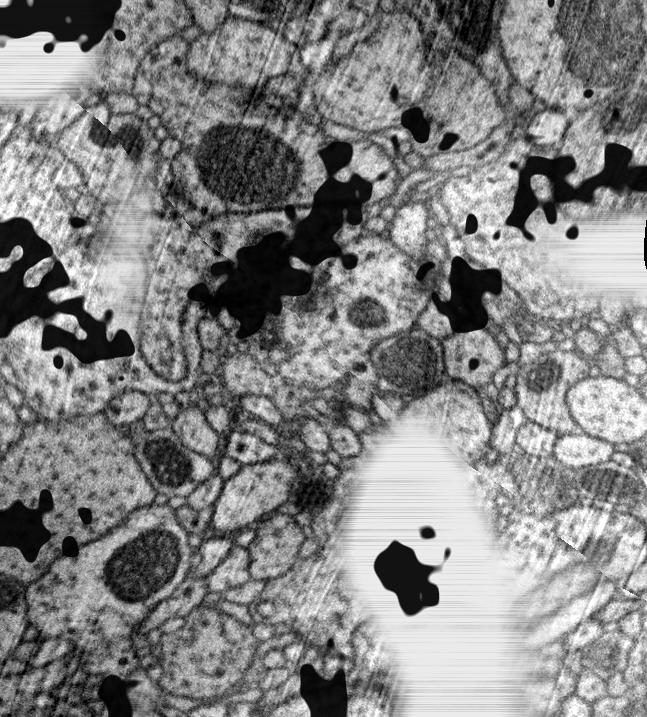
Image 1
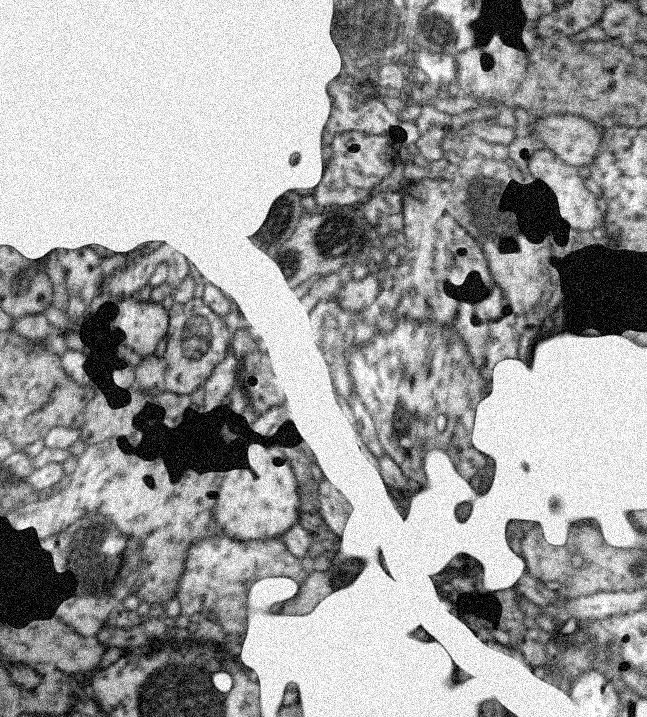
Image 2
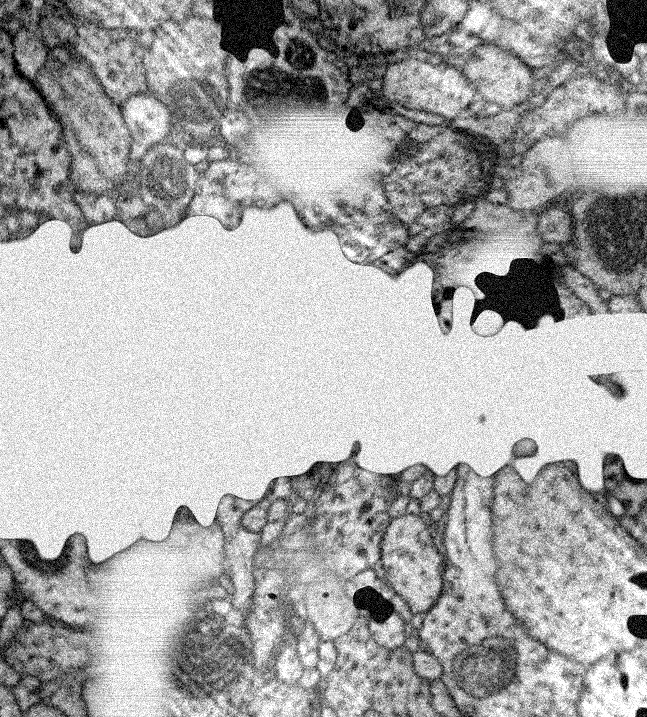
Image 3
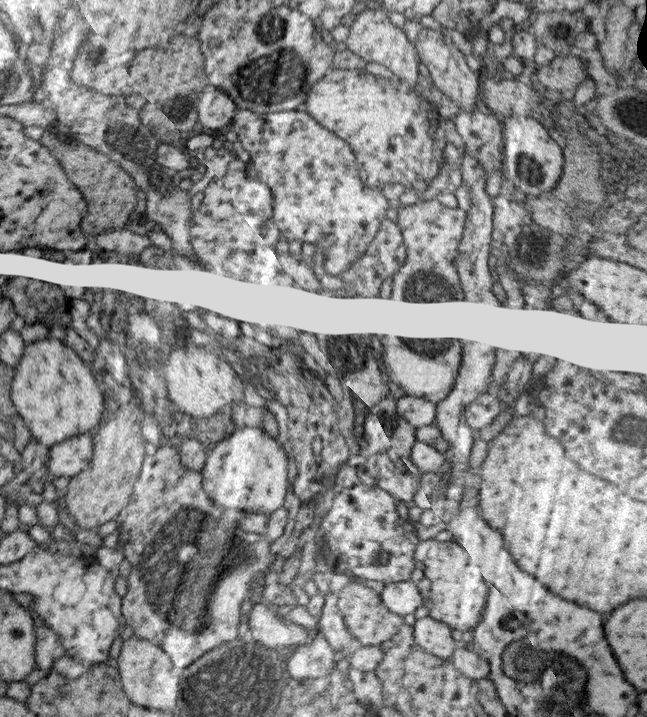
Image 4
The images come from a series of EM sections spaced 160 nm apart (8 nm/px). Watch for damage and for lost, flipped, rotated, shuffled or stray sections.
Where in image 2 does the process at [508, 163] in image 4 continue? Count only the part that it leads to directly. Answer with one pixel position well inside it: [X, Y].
[453, 22]

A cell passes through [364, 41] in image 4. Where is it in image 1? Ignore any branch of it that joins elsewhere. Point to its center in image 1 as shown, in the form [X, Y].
[246, 54]

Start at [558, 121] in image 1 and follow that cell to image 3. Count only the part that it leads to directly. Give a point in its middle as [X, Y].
[147, 121]

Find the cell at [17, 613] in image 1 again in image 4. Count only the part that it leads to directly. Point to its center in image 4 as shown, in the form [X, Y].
[646, 645]

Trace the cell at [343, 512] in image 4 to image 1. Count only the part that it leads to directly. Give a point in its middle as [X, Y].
[248, 450]

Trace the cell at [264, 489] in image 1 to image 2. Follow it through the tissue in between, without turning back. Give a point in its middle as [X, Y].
[143, 328]

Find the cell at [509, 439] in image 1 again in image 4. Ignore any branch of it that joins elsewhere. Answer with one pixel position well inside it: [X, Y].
[190, 575]

